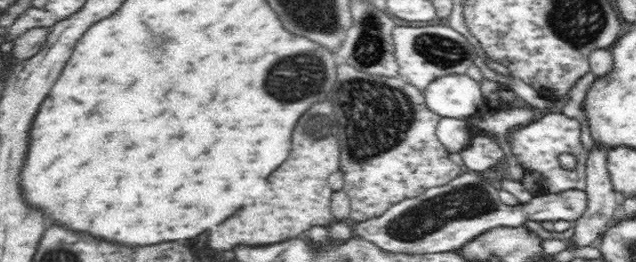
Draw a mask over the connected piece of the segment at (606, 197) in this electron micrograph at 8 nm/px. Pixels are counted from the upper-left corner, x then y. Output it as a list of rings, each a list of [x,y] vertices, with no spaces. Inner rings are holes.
[[[595,144],[587,154],[586,161],[586,189],[588,204],[584,214],[574,221],[573,246],[596,245],[599,242],[601,233],[613,224],[613,215],[617,209],[619,194],[613,188],[608,172],[608,151],[603,146]]]

